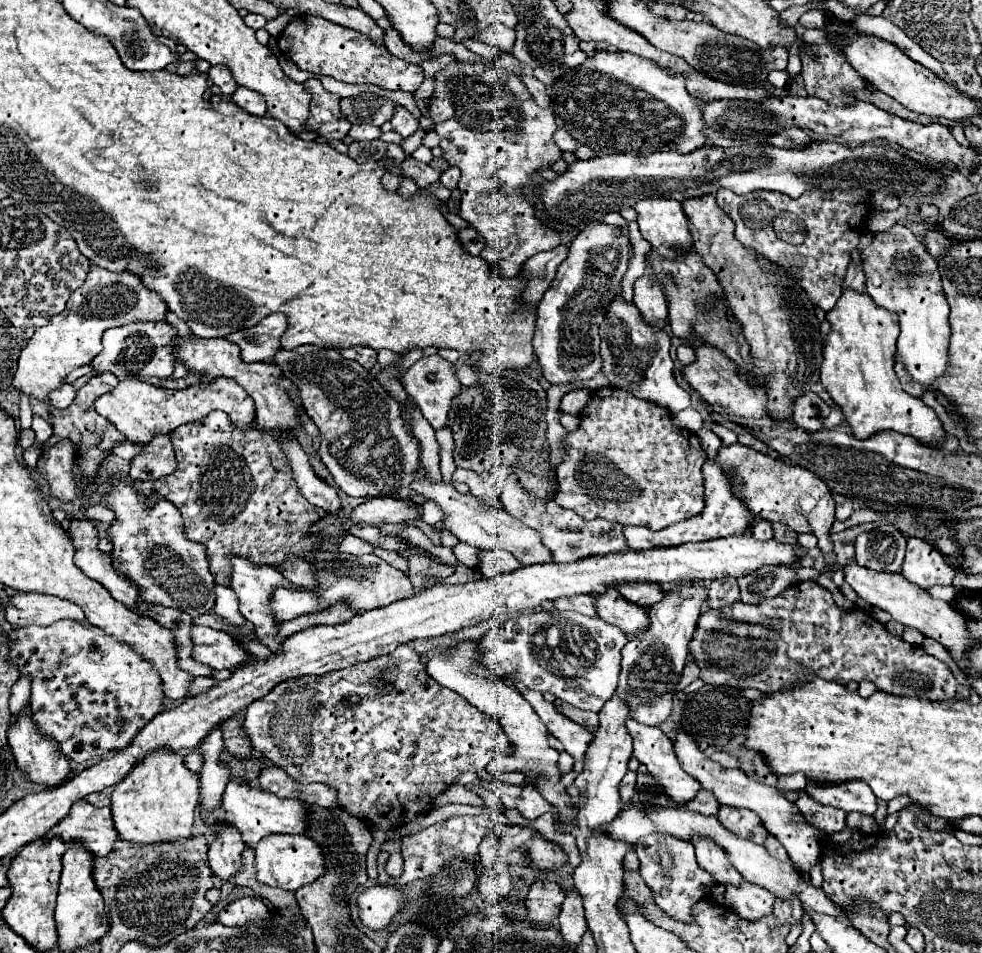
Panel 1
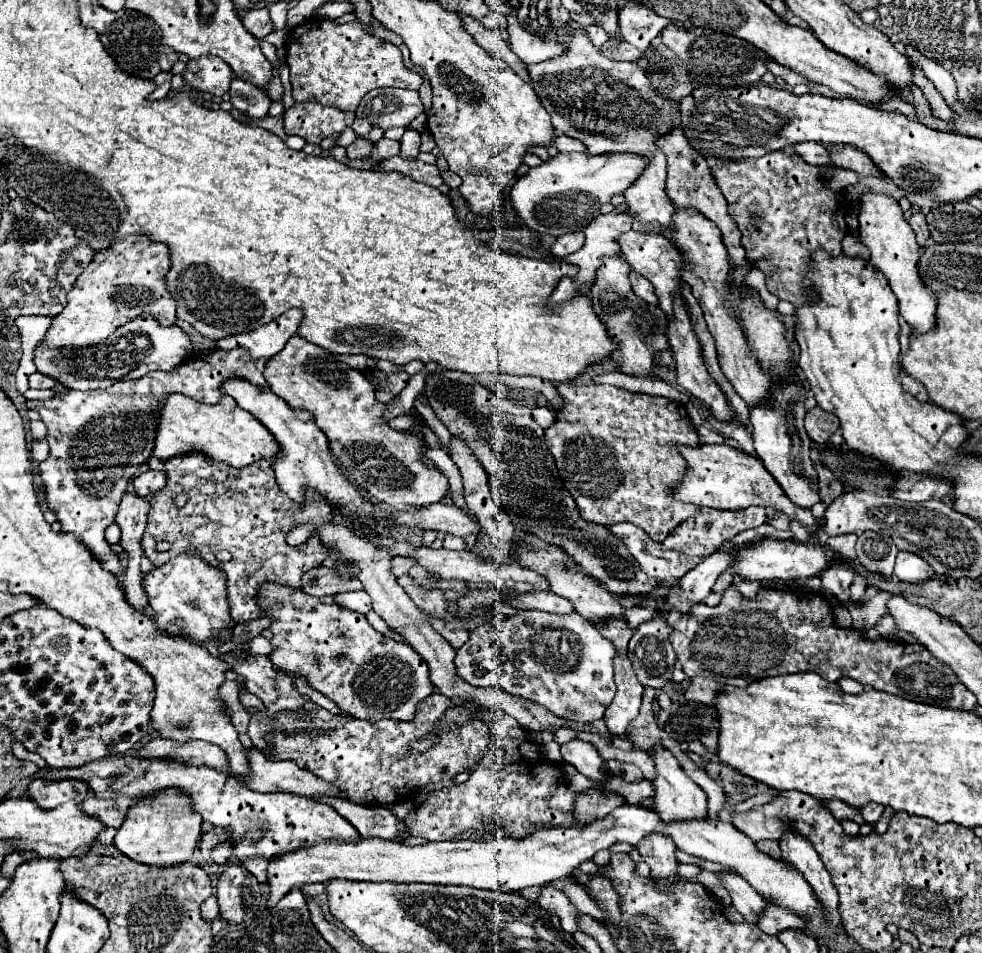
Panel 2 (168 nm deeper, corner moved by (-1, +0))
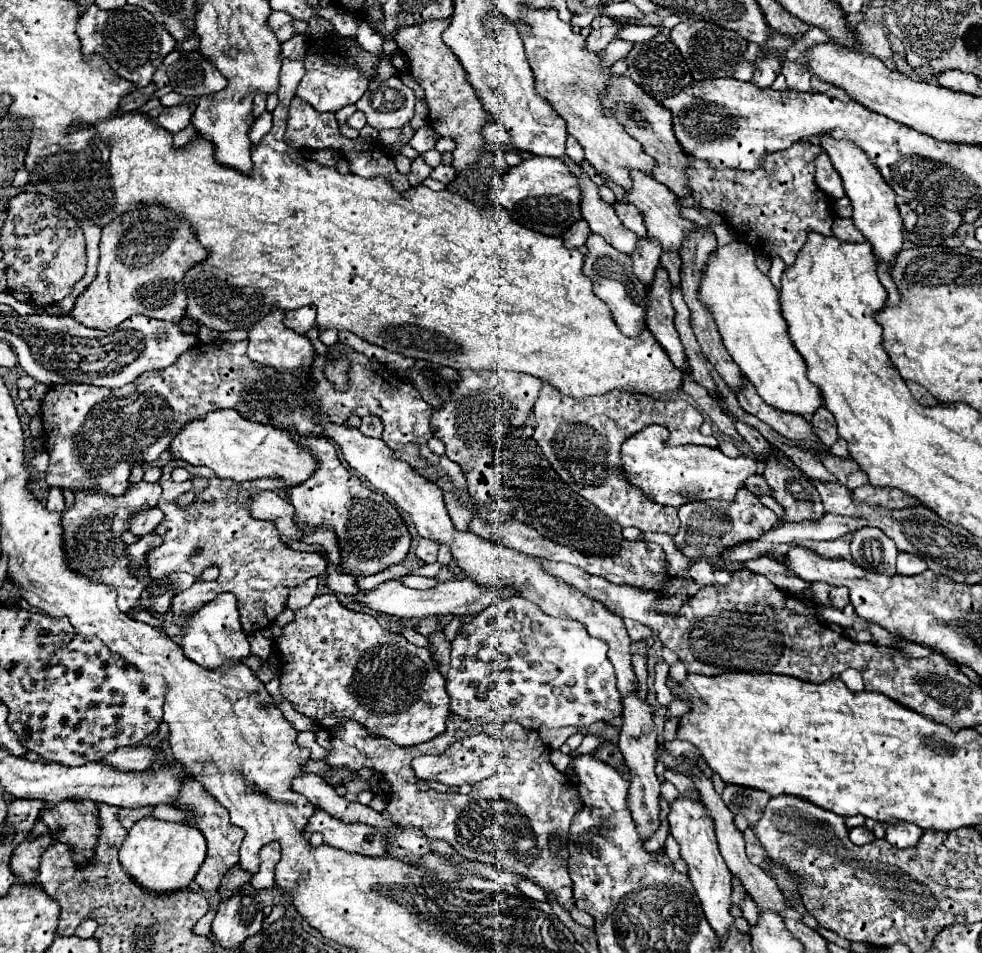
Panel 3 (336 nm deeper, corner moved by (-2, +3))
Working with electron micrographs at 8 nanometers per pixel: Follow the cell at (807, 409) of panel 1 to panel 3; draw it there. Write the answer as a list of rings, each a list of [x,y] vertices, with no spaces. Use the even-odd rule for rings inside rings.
[[[819,408],[813,416],[811,416],[811,426],[815,436],[819,436],[819,440],[829,448],[835,440],[837,440],[837,424],[833,414],[827,408]]]

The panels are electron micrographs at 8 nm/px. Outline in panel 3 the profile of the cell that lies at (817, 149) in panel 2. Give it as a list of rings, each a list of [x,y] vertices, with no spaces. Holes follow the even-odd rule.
[[[821,152],[819,156],[815,156],[813,162],[815,162],[815,184],[831,198],[843,198],[845,192],[843,192],[841,176],[839,172],[835,172],[827,152]]]

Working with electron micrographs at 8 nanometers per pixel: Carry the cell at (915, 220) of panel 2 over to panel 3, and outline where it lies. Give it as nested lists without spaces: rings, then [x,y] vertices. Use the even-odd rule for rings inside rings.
[[[899,204],[899,210],[901,210],[901,216],[903,216],[903,226],[905,230],[913,230],[915,224],[917,224],[917,212],[911,210],[907,204]]]

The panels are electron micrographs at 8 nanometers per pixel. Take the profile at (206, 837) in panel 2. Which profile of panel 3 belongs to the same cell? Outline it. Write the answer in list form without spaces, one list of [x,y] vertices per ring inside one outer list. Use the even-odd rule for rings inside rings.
[[[189,778],[189,780],[183,784],[183,792],[179,794],[179,800],[177,800],[176,805],[178,804],[186,805],[187,808],[185,808],[185,810],[189,810],[189,812],[193,812],[193,814],[199,816],[193,826],[197,826],[197,828],[203,832],[205,840],[207,840],[207,856],[205,856],[205,860],[203,860],[203,864],[201,864],[201,868],[199,868],[199,874],[195,876],[195,882],[199,884],[201,890],[213,892],[213,890],[217,890],[217,888],[221,886],[223,874],[225,874],[233,864],[239,862],[239,846],[241,846],[241,842],[243,842],[245,832],[243,832],[243,828],[231,826],[227,808],[223,808],[211,794],[207,794],[205,788],[203,788],[197,780],[193,780],[193,778]]]

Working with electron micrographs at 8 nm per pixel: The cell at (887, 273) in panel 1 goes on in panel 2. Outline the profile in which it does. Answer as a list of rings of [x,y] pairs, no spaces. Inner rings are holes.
[[[864,191],[860,195],[858,223],[860,223],[860,227],[858,227],[860,239],[870,249],[870,261],[888,279],[888,285],[898,299],[900,315],[918,333],[926,333],[926,331],[934,329],[934,325],[936,325],[936,315],[934,315],[936,313],[936,297],[930,289],[924,287],[924,283],[918,275],[916,263],[920,257],[920,245],[916,243],[916,235],[914,235],[912,227],[906,223],[898,201],[886,193]]]

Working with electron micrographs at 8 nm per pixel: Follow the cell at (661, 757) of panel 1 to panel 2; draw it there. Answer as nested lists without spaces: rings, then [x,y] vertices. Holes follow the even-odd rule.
[[[656,747],[652,753],[652,759],[656,763],[656,779],[652,781],[656,787],[656,813],[666,823],[674,821],[702,821],[706,819],[706,793],[678,767],[678,761],[666,751],[664,747]]]

